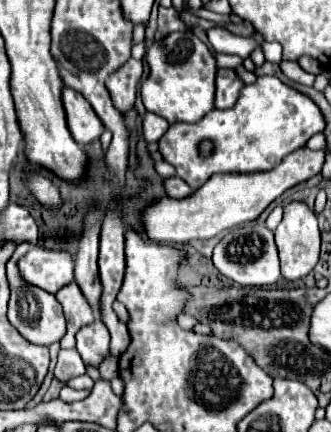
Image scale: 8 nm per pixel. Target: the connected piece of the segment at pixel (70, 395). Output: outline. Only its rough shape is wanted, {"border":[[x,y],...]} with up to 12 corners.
{"border":[[64,385],[60,391],[62,401],[80,401],[90,391],[76,391]]}

